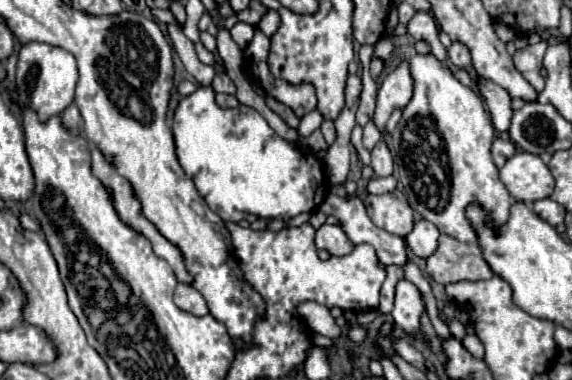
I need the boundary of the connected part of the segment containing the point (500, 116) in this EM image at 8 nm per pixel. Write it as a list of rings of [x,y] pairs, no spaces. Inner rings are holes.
[[[476,78],[476,86],[488,106],[488,112],[492,116],[492,124],[496,126],[498,132],[506,132],[510,126],[510,118],[512,118],[512,108],[510,108],[512,98],[498,84],[486,82],[486,78]]]

